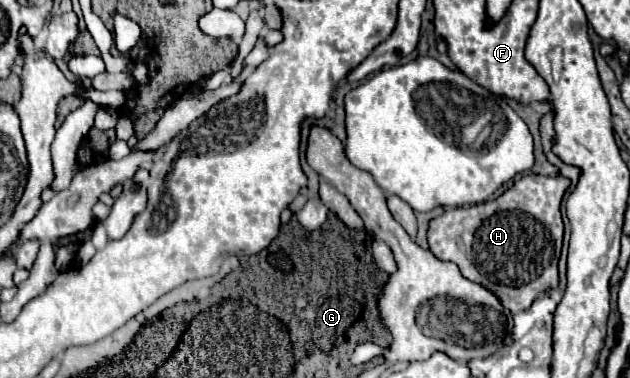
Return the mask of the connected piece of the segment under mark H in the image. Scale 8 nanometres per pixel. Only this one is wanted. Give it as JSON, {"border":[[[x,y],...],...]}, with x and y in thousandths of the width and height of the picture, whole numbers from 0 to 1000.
{"border":[[[833,463],[789,526],[706,558],[681,590],[681,659],[697,685],[725,696],[744,743],[786,775],[817,833],[843,812],[856,775],[887,749],[884,690],[894,638],[890,526],[903,489],[906,479],[894,463]]]}

